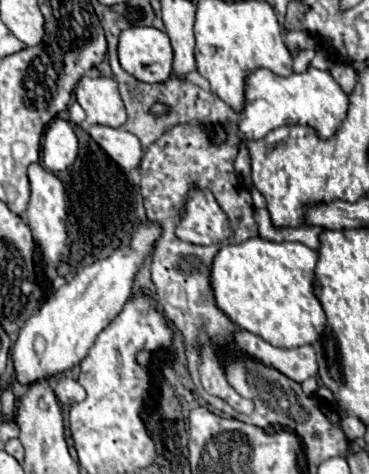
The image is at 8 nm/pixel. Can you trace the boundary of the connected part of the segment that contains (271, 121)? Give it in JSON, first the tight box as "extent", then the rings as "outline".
{"extent":[238,68,348,140],"outline":[[[256,68],[244,78],[244,108],[238,112],[238,128],[248,140],[260,140],[280,126],[308,124],[318,130],[320,138],[328,138],[340,128],[346,110],[348,96],[334,82],[330,72],[308,68],[306,72],[278,76],[268,68]]]}

